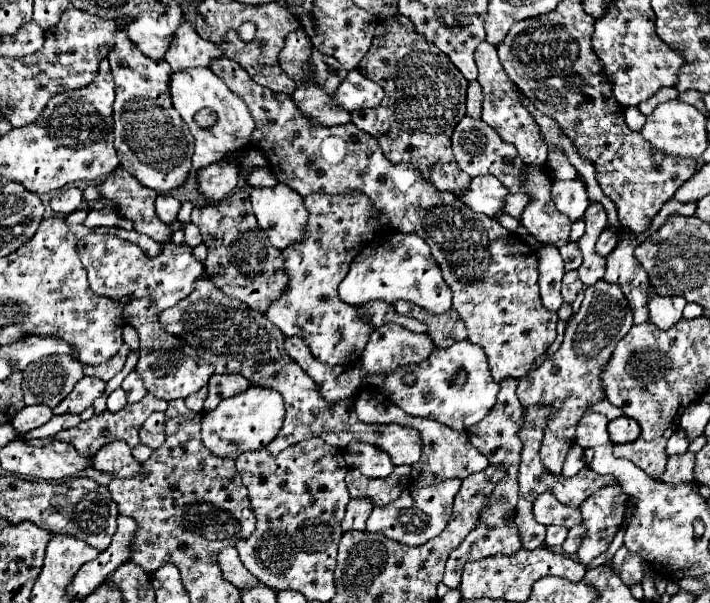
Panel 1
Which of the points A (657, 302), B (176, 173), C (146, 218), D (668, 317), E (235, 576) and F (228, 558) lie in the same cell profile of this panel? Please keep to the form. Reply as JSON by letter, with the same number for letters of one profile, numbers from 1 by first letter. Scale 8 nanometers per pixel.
{"A":1,"B":2,"C":3,"D":1,"E":4,"F":4}

